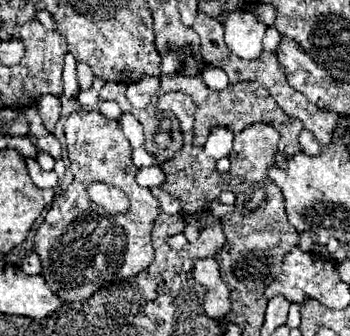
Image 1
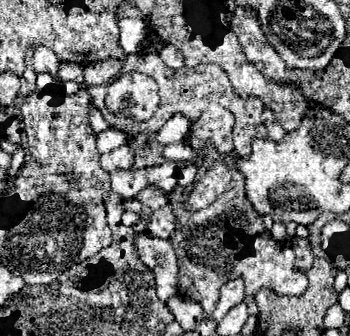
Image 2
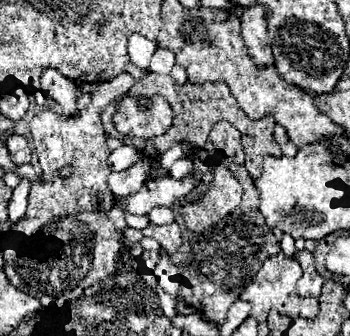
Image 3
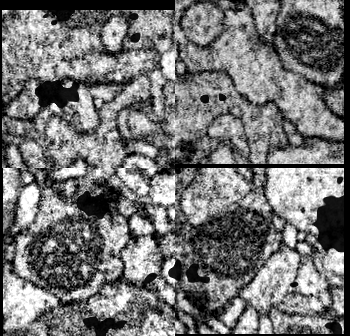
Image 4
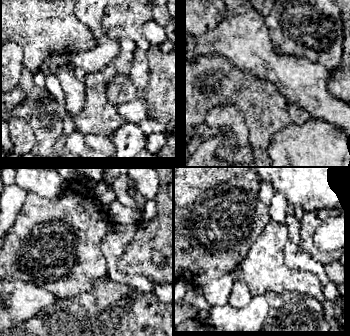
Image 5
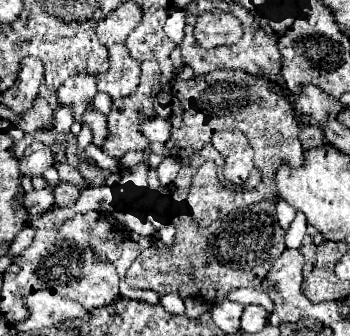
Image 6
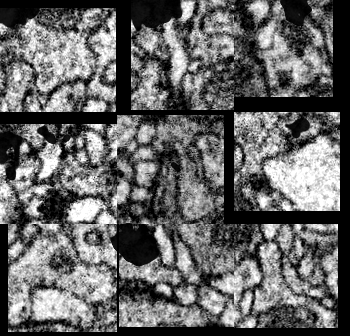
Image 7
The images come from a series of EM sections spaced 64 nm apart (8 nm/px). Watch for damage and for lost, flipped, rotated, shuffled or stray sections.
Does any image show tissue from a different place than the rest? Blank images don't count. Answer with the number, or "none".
none

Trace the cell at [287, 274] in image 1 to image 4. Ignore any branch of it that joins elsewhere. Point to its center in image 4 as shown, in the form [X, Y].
[273, 289]

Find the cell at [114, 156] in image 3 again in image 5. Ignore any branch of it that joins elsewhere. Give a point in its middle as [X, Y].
[130, 139]

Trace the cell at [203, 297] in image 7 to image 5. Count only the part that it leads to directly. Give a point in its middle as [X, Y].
[217, 293]

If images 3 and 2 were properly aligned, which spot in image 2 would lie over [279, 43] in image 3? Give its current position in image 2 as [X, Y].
[272, 27]

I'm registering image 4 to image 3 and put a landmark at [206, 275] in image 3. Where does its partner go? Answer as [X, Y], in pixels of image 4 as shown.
[208, 268]

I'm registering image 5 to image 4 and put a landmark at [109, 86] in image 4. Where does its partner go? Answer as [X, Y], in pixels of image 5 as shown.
[88, 54]

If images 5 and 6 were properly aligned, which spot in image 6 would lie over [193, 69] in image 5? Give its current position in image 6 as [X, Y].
[203, 87]

